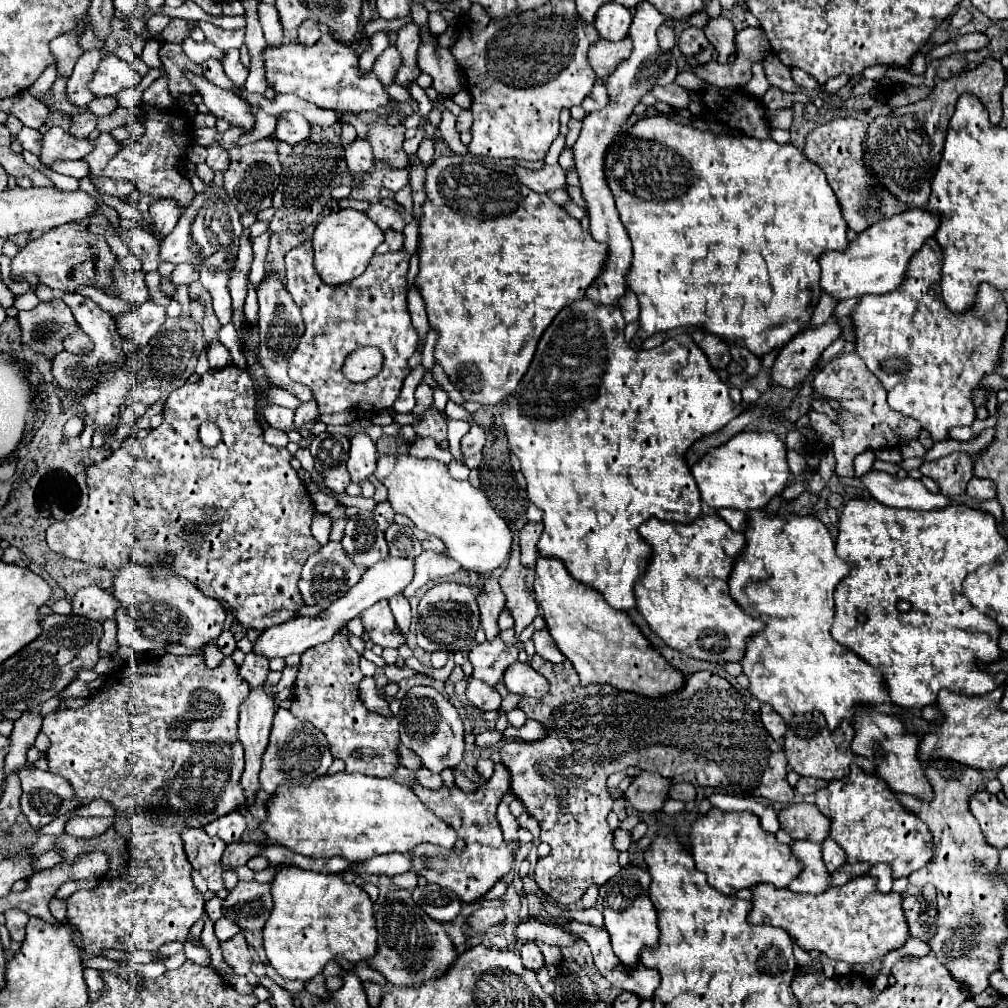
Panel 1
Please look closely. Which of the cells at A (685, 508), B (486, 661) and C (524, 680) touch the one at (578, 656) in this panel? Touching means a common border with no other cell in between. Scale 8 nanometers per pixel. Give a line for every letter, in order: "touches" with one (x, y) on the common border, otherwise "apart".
A: touches (583, 583)
B: apart
C: apart

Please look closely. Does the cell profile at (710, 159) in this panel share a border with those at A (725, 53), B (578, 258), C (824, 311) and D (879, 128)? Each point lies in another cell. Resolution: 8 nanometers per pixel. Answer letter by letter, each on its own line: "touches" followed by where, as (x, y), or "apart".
A: apart
B: apart
C: touches (813, 310)
D: apart

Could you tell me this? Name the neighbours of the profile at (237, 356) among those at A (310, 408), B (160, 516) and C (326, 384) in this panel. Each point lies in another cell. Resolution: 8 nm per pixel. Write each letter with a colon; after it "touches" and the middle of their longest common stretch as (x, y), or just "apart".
A: apart
B: touches (239, 366)
C: apart

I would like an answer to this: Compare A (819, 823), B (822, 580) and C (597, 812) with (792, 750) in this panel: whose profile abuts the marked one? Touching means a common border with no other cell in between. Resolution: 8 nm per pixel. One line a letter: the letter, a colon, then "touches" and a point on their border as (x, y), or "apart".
A: apart
B: touches (825, 719)
C: touches (785, 754)

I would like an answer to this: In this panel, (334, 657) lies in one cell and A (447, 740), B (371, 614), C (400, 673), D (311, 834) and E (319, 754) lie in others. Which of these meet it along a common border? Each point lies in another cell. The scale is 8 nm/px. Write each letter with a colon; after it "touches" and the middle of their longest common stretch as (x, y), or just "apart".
A: touches (398, 728)
B: apart
C: apart
D: touches (366, 775)
E: touches (315, 728)

